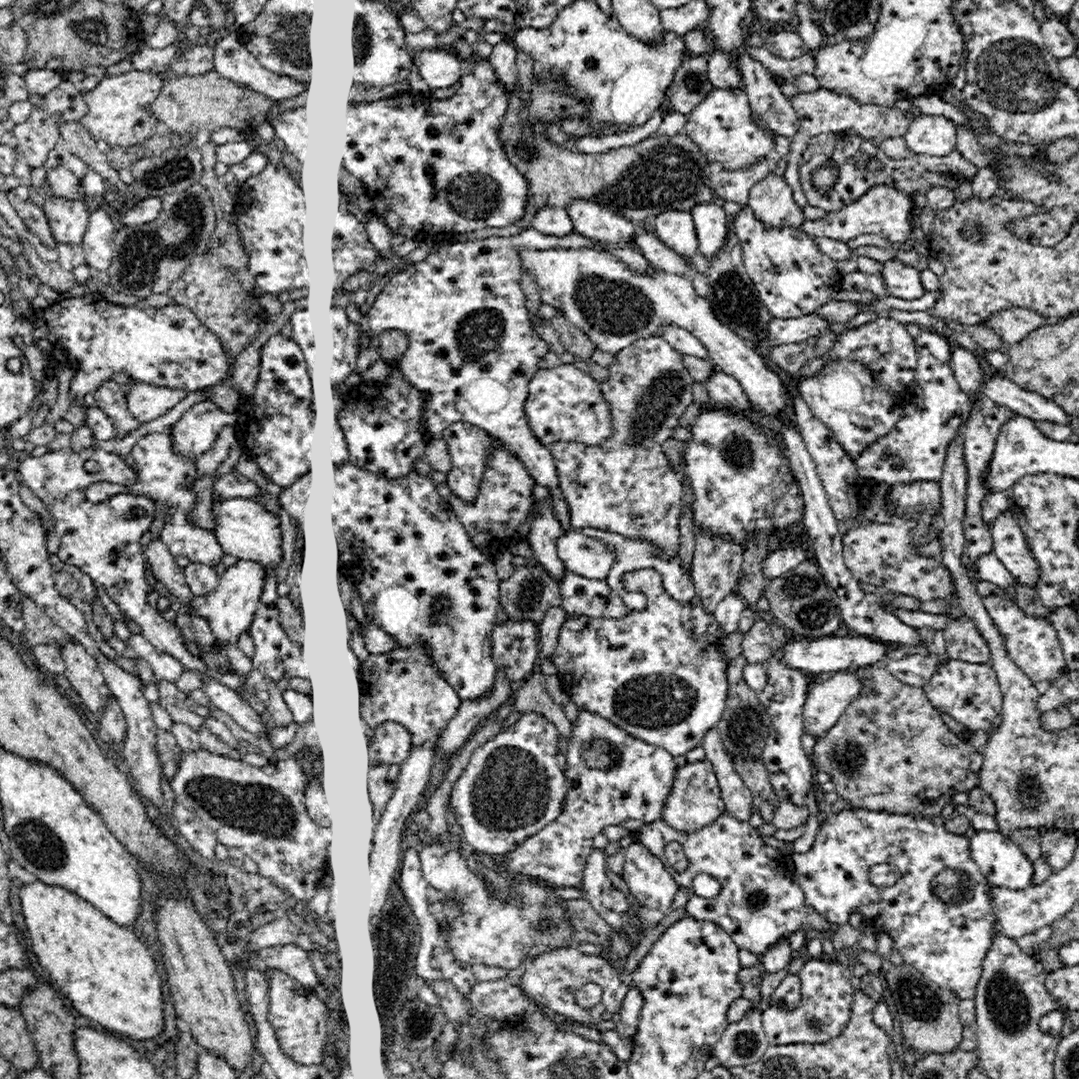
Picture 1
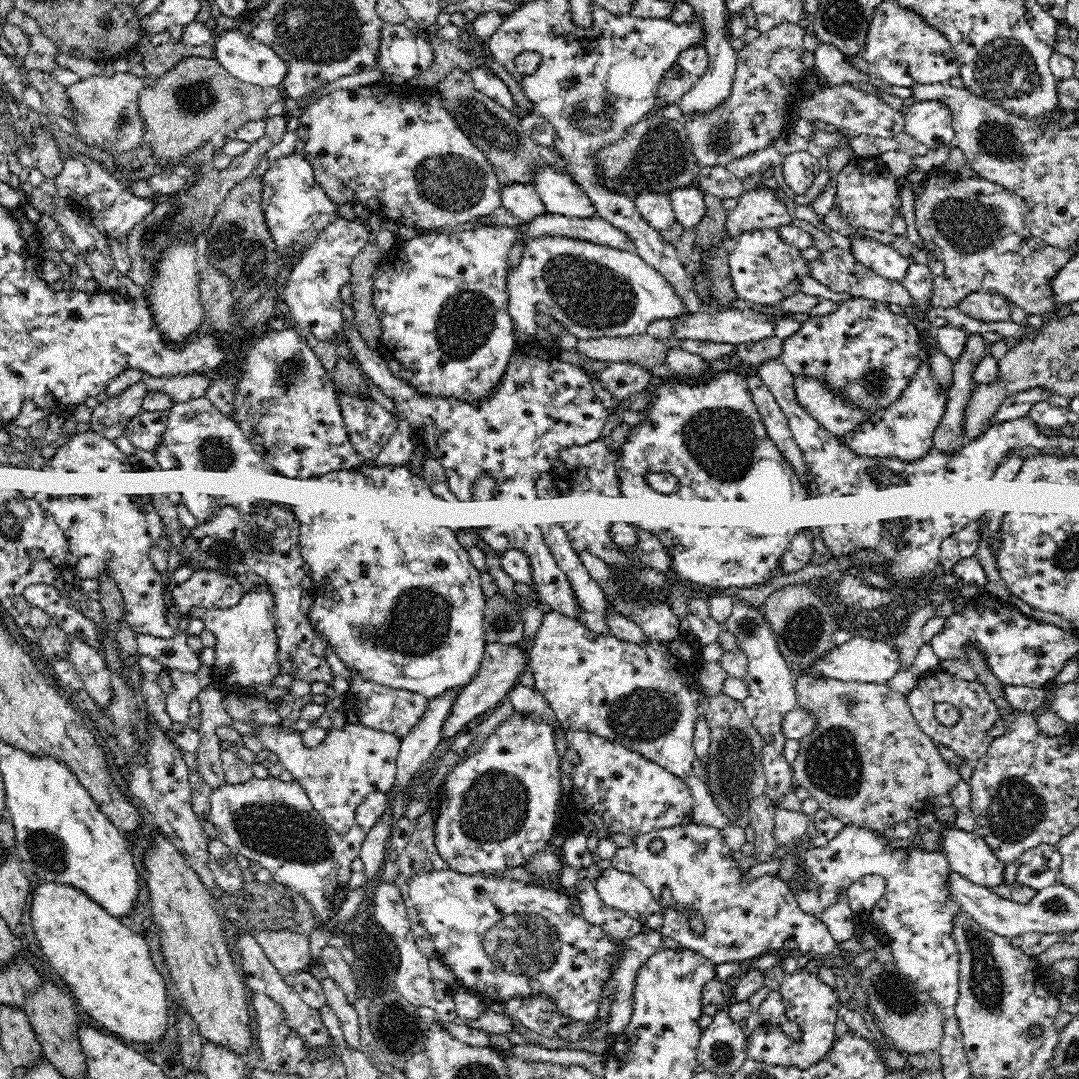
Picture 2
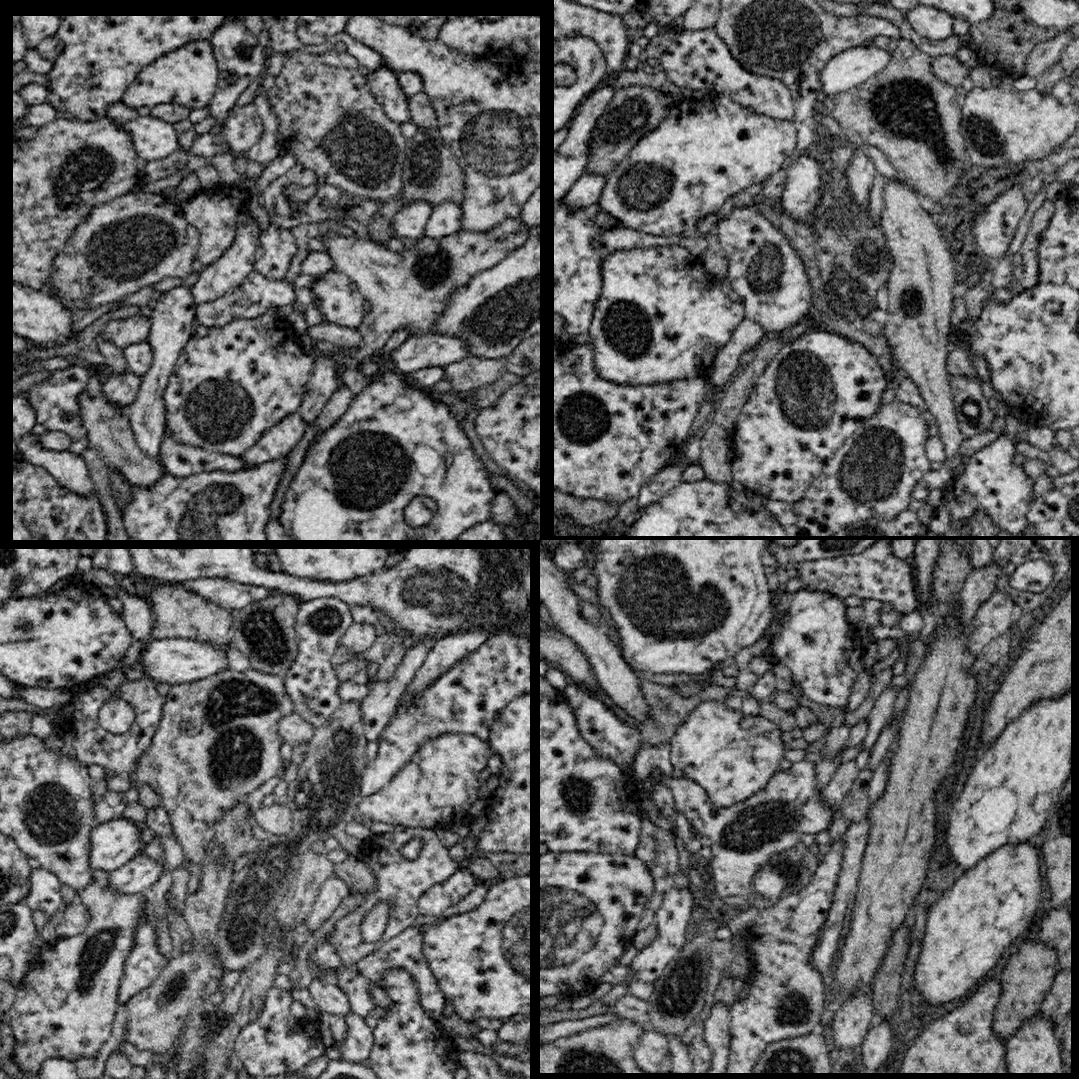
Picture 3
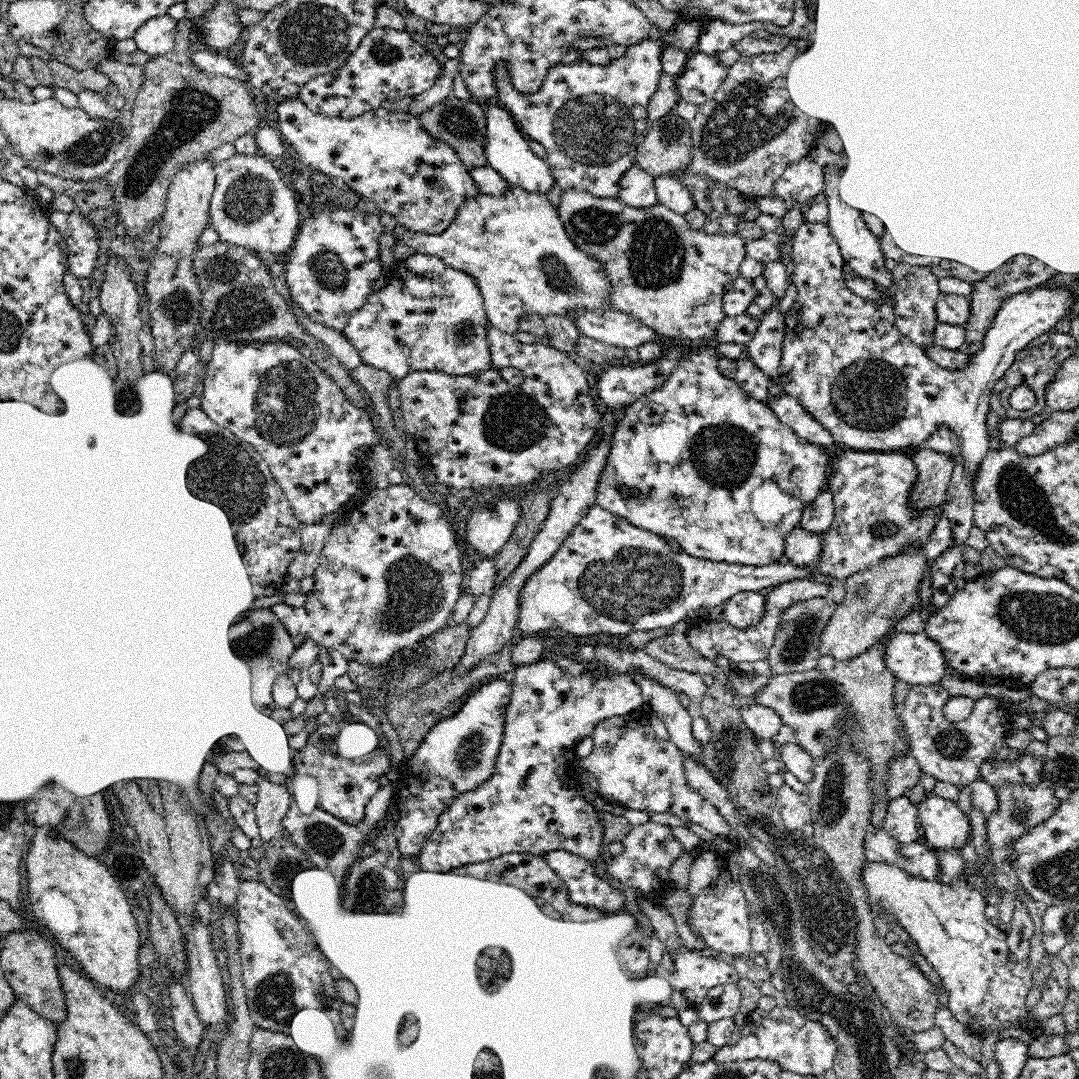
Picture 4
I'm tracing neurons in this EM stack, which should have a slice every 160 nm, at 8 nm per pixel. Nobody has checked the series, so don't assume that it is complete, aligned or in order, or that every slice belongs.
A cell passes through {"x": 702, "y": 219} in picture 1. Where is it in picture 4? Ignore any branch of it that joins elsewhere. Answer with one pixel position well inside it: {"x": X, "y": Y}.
{"x": 671, "y": 192}

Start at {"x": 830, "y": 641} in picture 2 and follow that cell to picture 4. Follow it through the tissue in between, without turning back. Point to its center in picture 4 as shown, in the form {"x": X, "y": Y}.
{"x": 797, "y": 645}

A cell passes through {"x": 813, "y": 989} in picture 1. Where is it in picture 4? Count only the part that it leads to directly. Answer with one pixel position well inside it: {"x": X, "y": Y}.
{"x": 801, "y": 1045}

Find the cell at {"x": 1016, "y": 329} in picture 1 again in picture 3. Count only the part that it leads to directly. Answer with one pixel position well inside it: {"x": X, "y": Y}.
{"x": 123, "y": 332}

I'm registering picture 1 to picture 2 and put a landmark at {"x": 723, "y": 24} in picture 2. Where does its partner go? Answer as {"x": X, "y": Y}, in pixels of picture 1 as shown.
{"x": 735, "y": 32}

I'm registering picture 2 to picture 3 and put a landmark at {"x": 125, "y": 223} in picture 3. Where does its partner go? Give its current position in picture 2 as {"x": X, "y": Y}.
{"x": 965, "y": 199}

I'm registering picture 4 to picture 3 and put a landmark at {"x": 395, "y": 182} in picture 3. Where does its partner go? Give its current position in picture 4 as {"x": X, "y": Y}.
{"x": 695, "y": 167}

